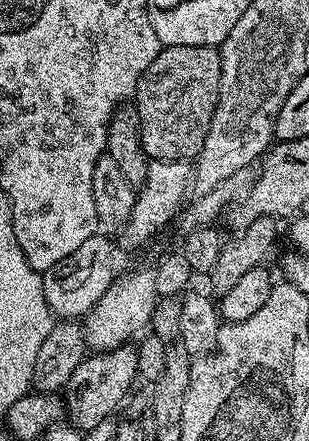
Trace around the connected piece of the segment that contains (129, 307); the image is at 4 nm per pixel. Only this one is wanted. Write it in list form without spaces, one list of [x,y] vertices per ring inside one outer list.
[[[155,269],[133,270],[130,274],[123,275],[122,273],[117,276],[107,288],[106,294],[83,318],[86,347],[93,352],[114,350],[126,345],[130,340],[136,339],[152,323],[158,301]]]

